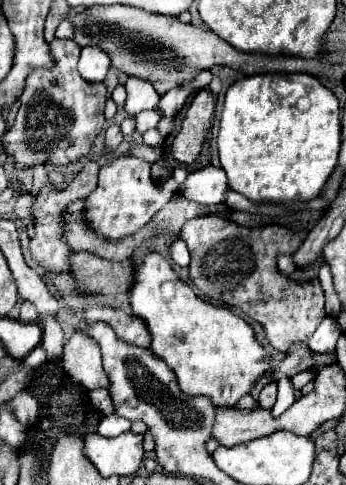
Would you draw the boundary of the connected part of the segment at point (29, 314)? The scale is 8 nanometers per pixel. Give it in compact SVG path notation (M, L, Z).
M24 300L22 306L20 306L20 320L22 320L22 322L36 322L36 318L38 318L36 306L34 306L32 302Z

